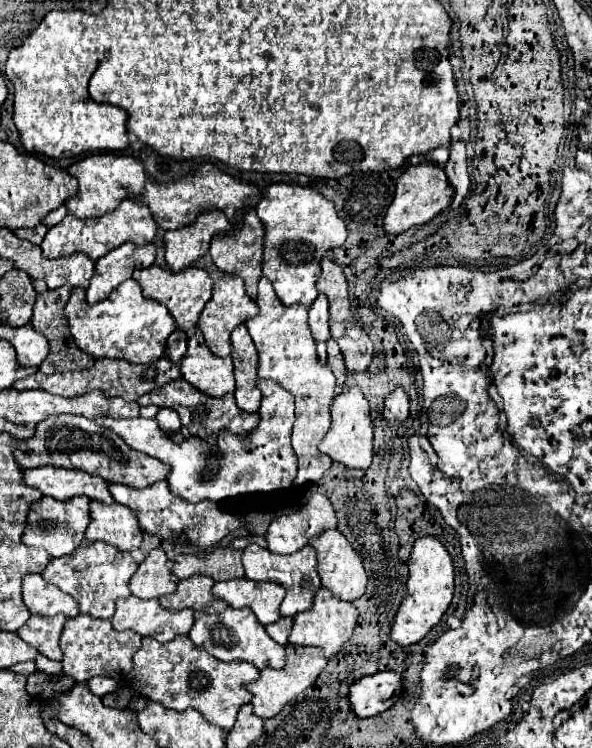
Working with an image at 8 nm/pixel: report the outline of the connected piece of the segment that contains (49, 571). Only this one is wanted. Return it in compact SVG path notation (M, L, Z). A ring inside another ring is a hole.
M95 541L89 545L77 547L69 557L51 559L51 563L43 571L43 579L57 585L63 593L71 595L77 603L89 601L89 615L99 619L111 619L115 613L115 601L119 597L129 597L129 579L137 571L137 563L131 553L121 551L117 547L105 545L103 541Z

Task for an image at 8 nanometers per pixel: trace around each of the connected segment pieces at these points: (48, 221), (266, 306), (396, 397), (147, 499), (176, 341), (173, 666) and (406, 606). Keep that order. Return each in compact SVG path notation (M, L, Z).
M61 205L59 209L53 209L53 211L49 211L47 215L45 215L45 219L43 219L43 225L47 225L47 227L53 227L53 225L57 225L63 217L67 215L67 209Z
M267 277L259 279L259 293L255 299L259 313L245 321L251 339L259 353L257 375L261 379L273 379L295 395L295 425L293 425L293 449L299 459L299 469L293 485L315 483L331 467L329 455L319 451L319 441L329 429L329 405L335 397L335 377L327 365L319 365L315 353L315 341L307 325L305 305L283 305Z
M395 387L387 397L385 397L385 409L383 417L387 421L405 421L409 415L409 397L403 391L403 387Z
M157 481L155 485L149 485L145 489L135 489L121 483L109 483L109 491L117 503L127 505L137 515L141 529L159 535L161 539L175 539L179 533L185 533L189 543L201 549L209 549L211 545L221 541L227 533L243 525L235 515L223 513L213 501L201 501L197 505L191 505L187 501L181 501L179 497L173 497L173 493L169 493L167 481Z
M177 329L175 333L169 335L167 339L167 347L165 347L165 357L171 359L173 363L181 361L181 357L185 355L187 351L187 335L181 333L181 329Z
M177 635L169 643L159 643L153 637L143 637L141 649L133 657L133 673L129 673L129 687L139 695L153 699L169 709L197 709L211 725L217 725L229 731L235 725L237 711L241 705L251 701L251 693L247 691L247 683L259 677L259 669L255 665L237 661L223 663L217 657L211 657L203 649L199 649L187 635Z
M423 537L417 539L411 557L409 557L409 579L407 579L407 589L401 601L401 607L397 609L393 623L391 623L391 641L395 641L401 647L413 645L421 641L433 625L437 625L447 611L451 597L453 597L453 563L447 553L447 549L435 539L435 537Z

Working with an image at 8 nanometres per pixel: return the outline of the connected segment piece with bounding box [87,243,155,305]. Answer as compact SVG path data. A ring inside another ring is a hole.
M125 243L97 261L95 275L91 277L87 289L87 303L95 305L109 297L109 293L131 277L135 269L147 269L155 261L155 247L149 243L145 247L135 247Z

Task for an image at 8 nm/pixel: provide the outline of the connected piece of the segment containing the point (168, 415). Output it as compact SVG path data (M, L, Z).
M163 407L163 409L159 409L159 413L157 413L157 423L159 423L159 427L161 427L161 431L163 433L175 433L175 431L179 431L181 429L181 421L179 421L179 415L173 411L173 409L167 409L167 407Z

